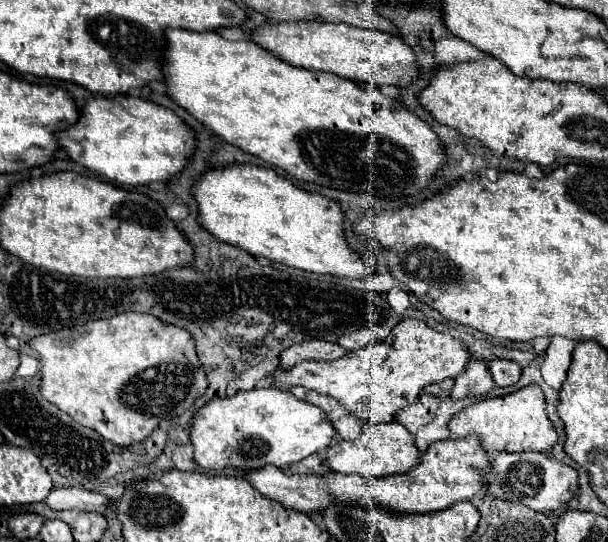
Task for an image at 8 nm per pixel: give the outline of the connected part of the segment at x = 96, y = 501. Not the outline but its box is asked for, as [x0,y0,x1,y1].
[47,486,109,514]

